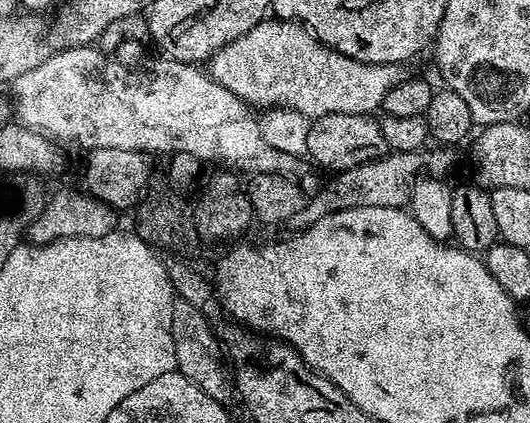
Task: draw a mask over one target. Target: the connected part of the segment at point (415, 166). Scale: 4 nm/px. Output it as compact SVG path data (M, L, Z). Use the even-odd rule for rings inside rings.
M436 146L432 149L434 149L432 152L423 150L414 153L393 151L366 164L337 171L320 192L313 197L311 195L302 208L287 217L284 223L284 228L287 229L285 231L290 234L300 233L318 220L324 219L326 215L354 207L405 207L410 192L423 173L422 167L433 175L444 176L454 164L455 151L451 147Z

